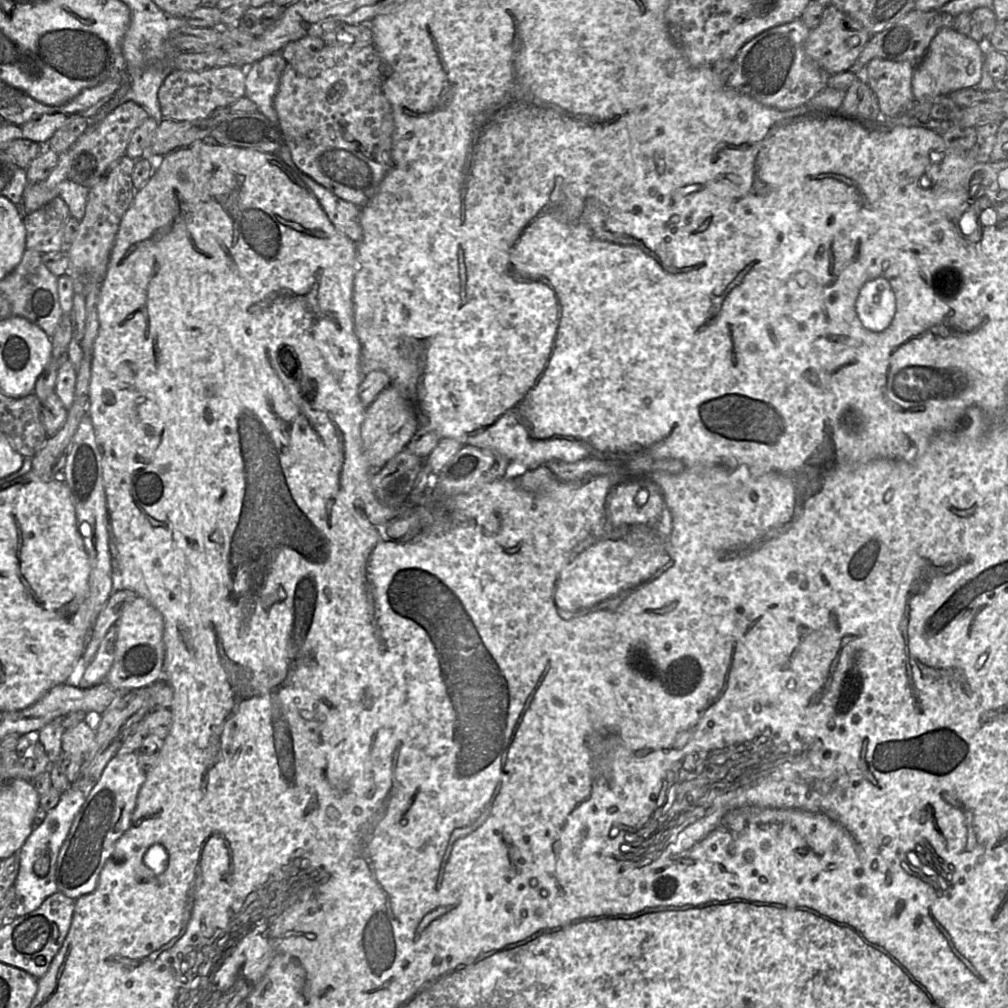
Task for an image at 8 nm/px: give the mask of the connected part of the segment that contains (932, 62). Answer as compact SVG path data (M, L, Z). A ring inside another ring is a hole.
M941 28L930 43L923 60L915 67L912 78L912 92L915 100L976 87L982 77L985 55L982 44L957 32L953 28Z

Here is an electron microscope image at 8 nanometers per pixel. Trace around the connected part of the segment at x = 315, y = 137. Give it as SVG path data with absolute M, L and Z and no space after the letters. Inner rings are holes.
M374 46L325 47L313 57L287 63L279 81L273 105L278 127L297 173L304 173L339 198L364 207L377 193L391 168L394 117L382 91L384 67Z

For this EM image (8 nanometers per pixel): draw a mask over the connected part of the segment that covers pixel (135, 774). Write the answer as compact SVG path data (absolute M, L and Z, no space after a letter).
M138 753L115 755L108 762L74 818L60 848L56 862L56 883L58 891L73 900L96 888L105 863L130 824L139 791L146 780L146 773L139 766Z

